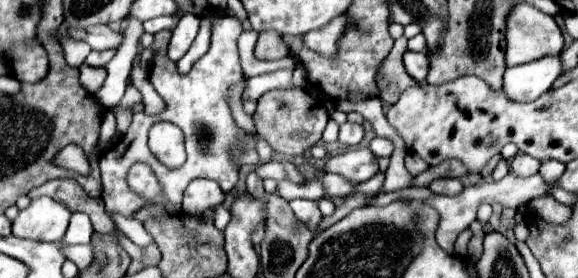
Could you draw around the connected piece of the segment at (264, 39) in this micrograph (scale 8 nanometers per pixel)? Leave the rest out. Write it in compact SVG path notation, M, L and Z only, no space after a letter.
M260 33L258 43L254 47L254 55L258 59L270 61L270 59L282 59L288 55L288 45L278 33Z

